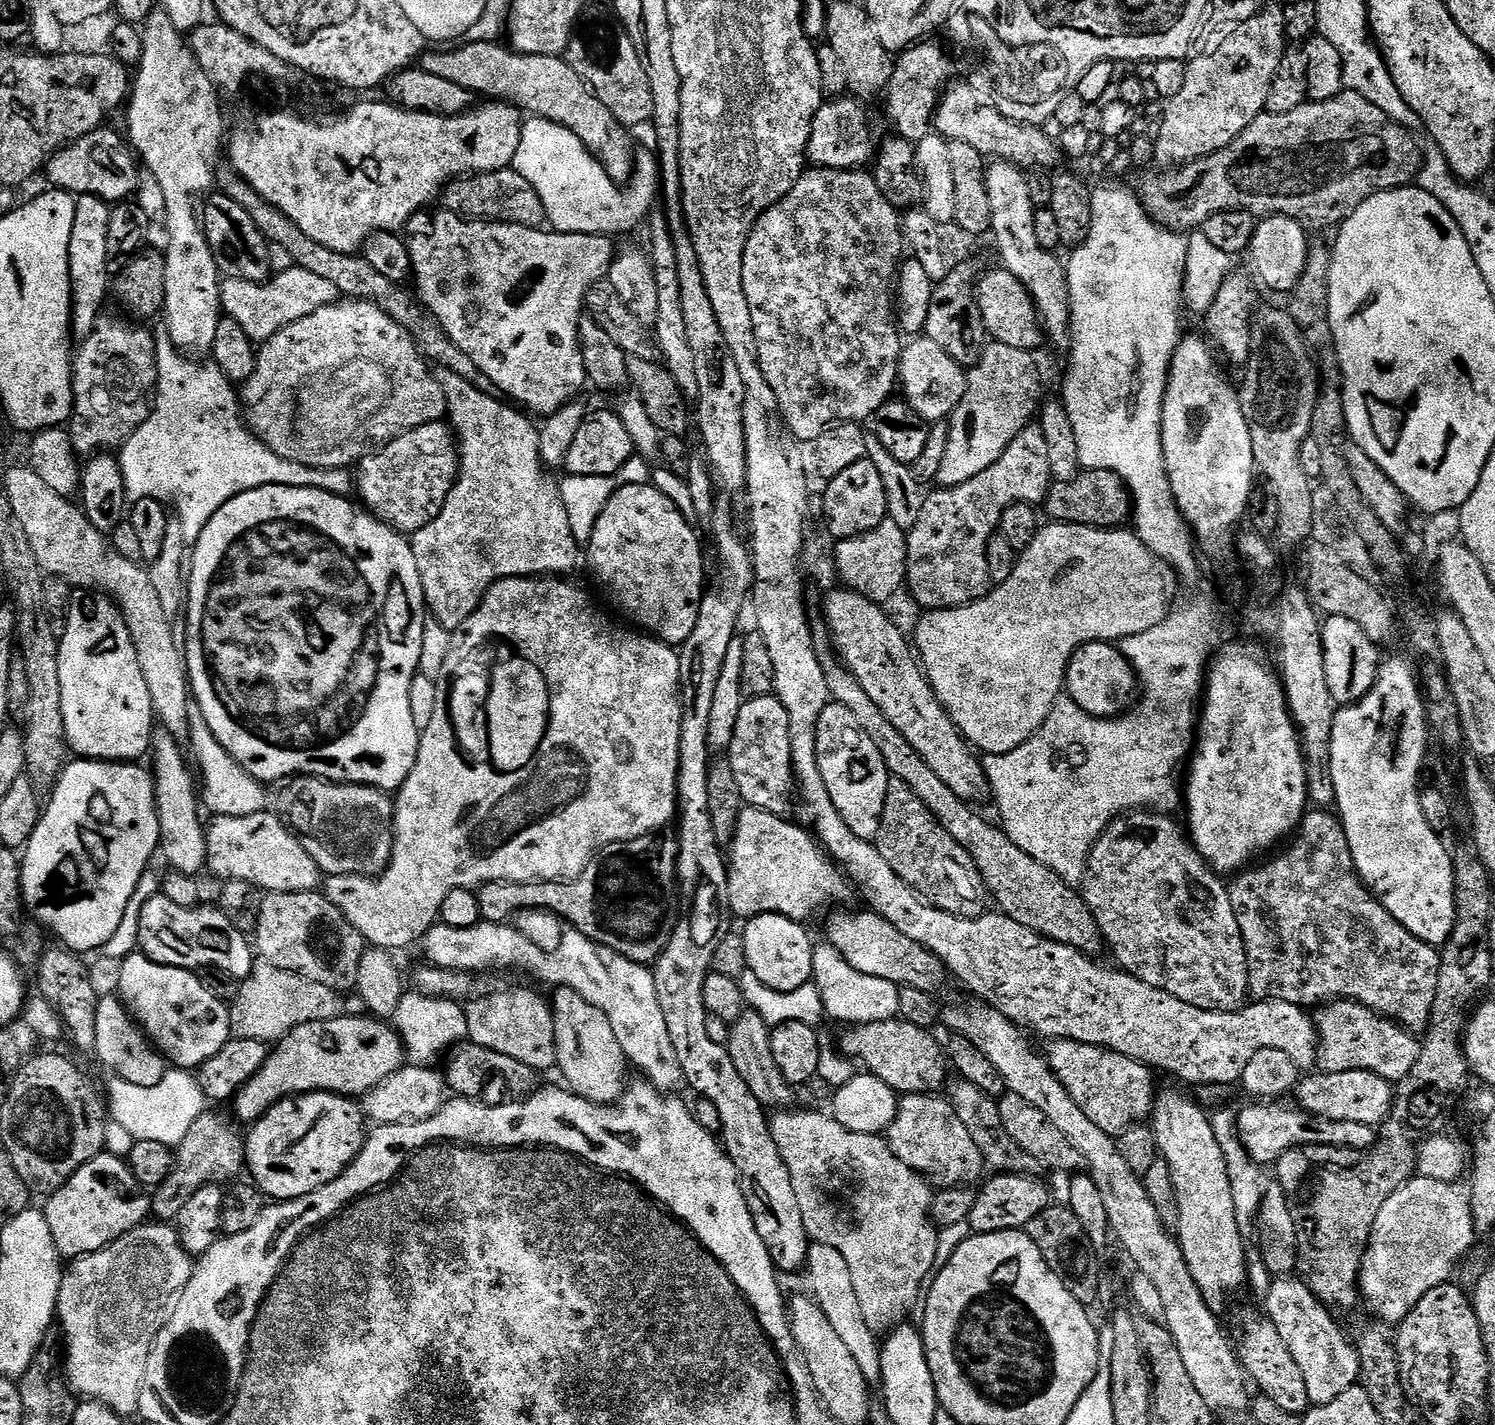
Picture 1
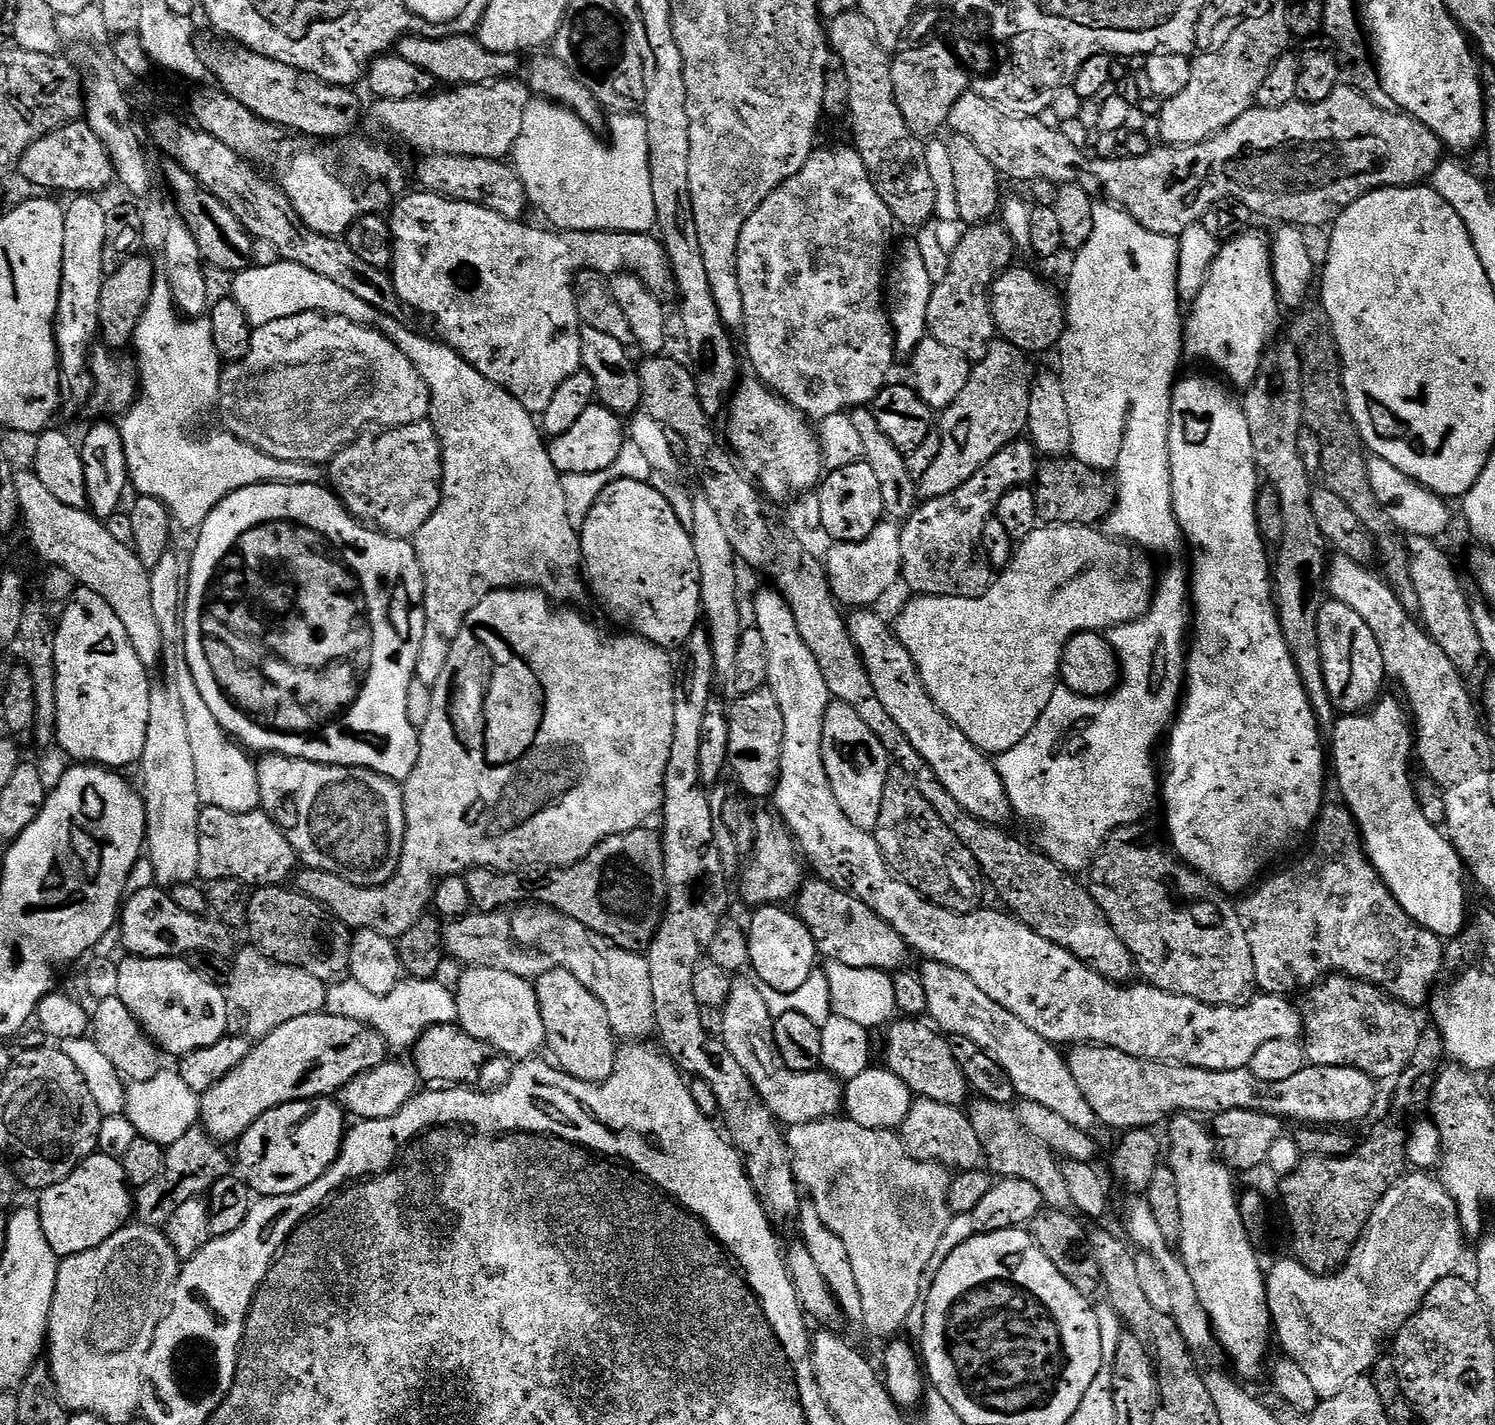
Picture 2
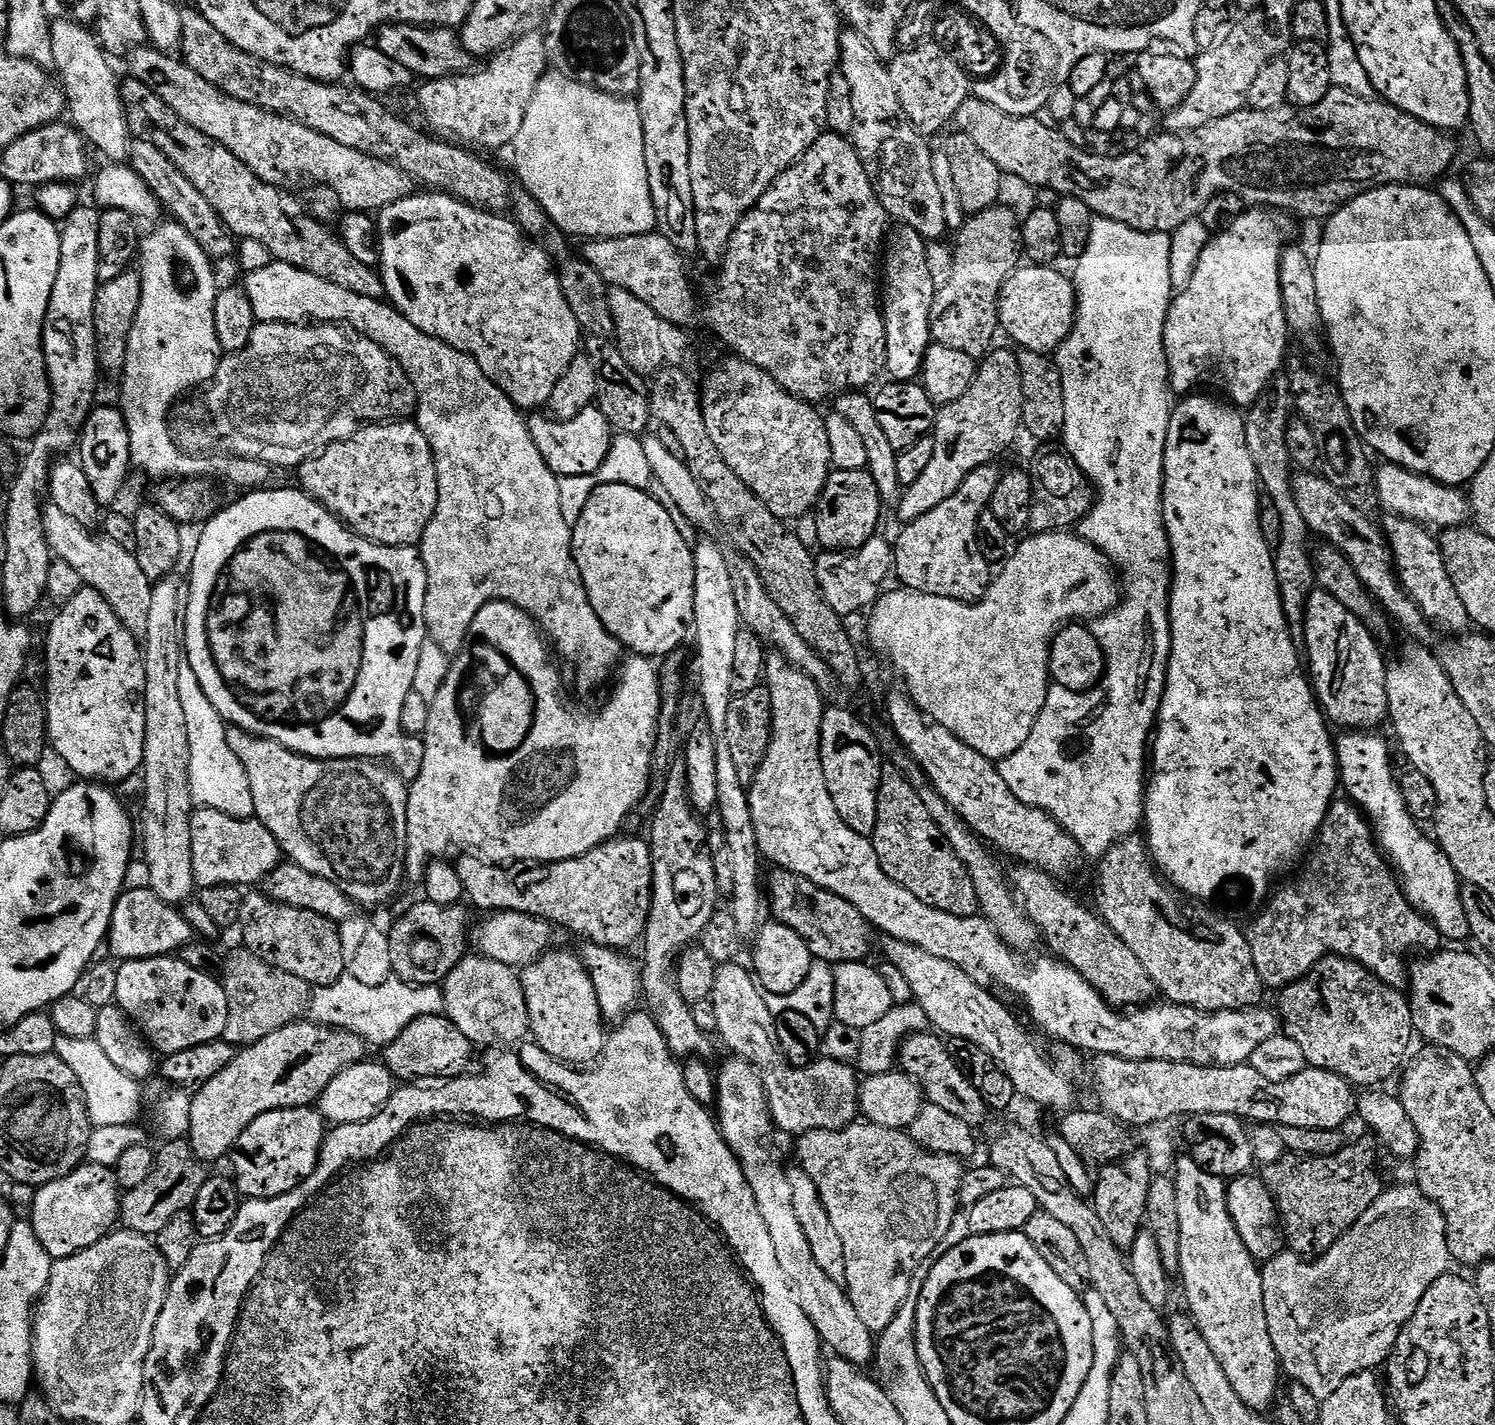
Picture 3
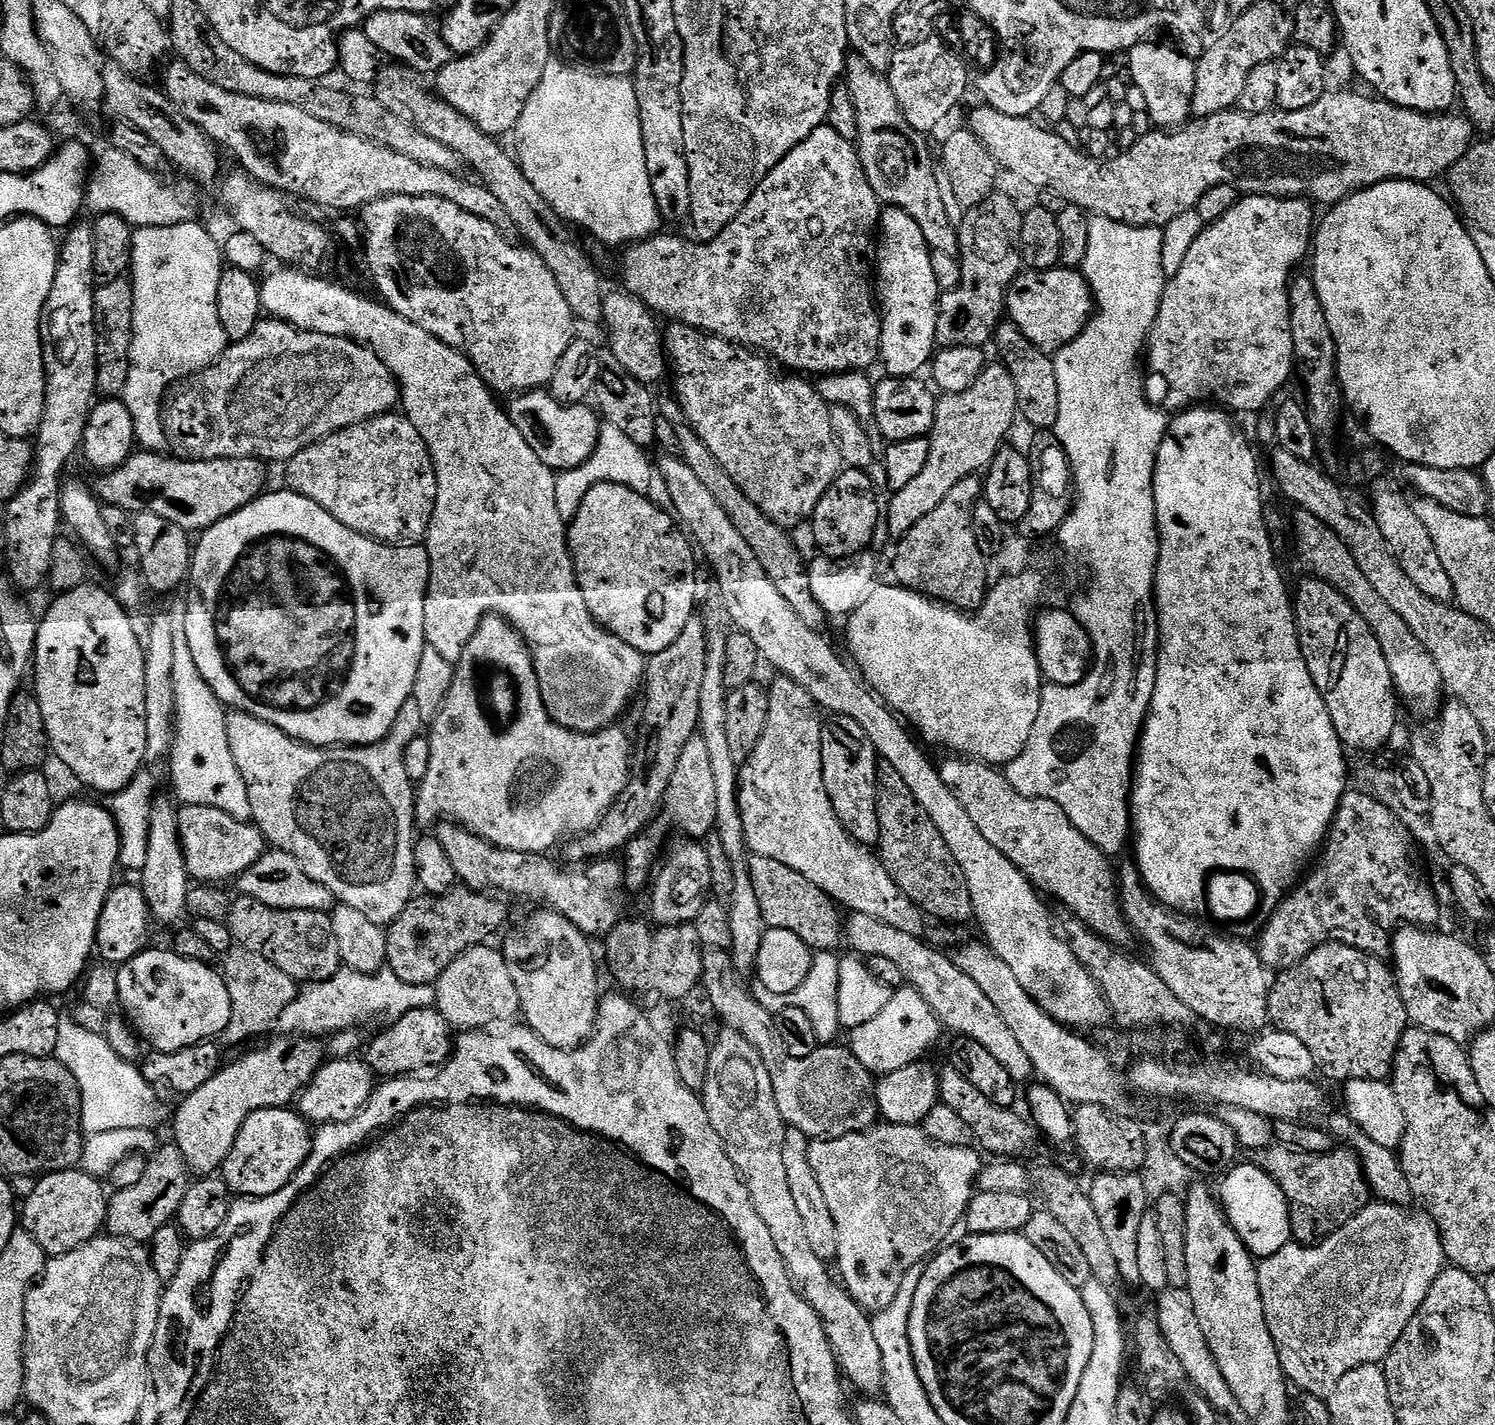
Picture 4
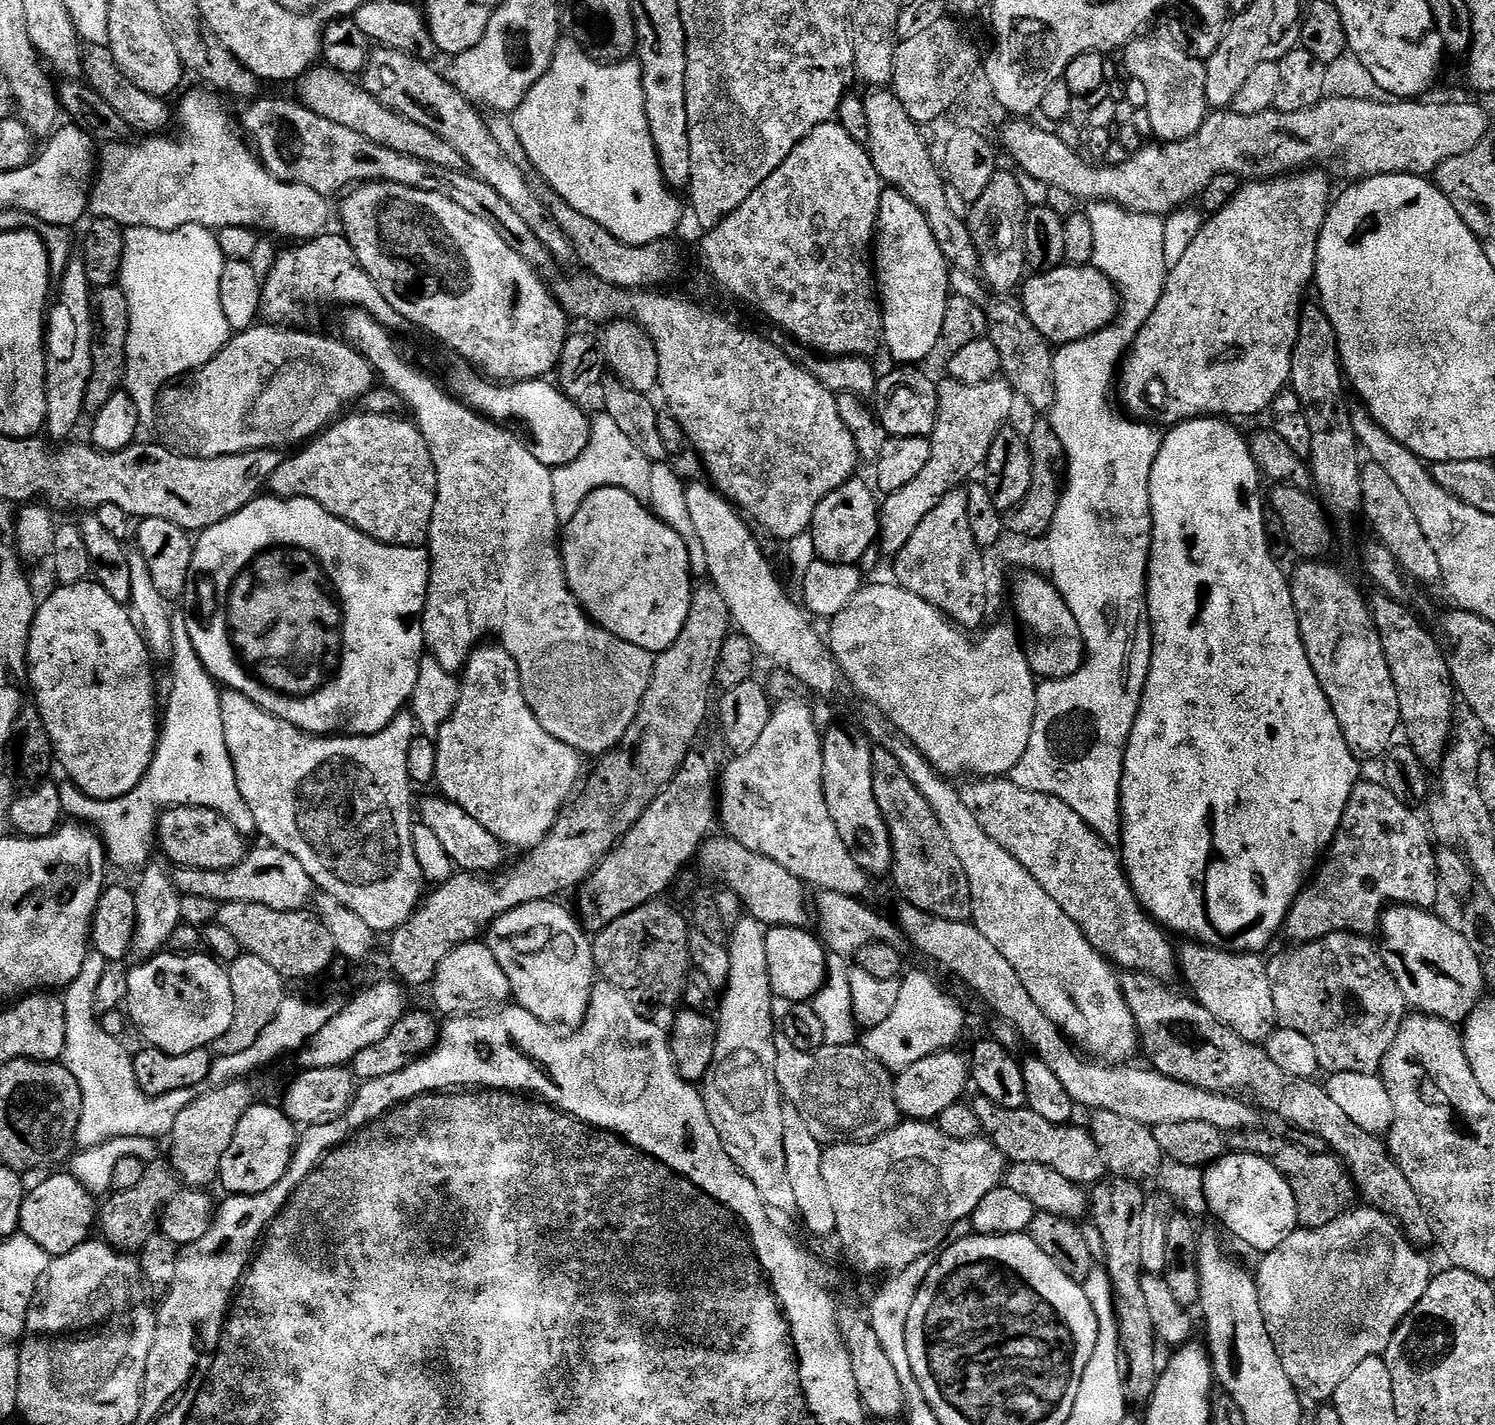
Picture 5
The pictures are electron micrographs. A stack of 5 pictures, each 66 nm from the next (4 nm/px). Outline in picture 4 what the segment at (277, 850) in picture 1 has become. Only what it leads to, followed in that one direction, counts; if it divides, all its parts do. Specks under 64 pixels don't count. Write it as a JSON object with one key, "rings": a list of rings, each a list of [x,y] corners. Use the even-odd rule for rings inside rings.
{"rings":[[[185,804],[178,812],[180,845],[189,877],[204,886],[220,886],[250,870],[266,851],[266,841],[255,823],[235,820],[214,806]]]}

